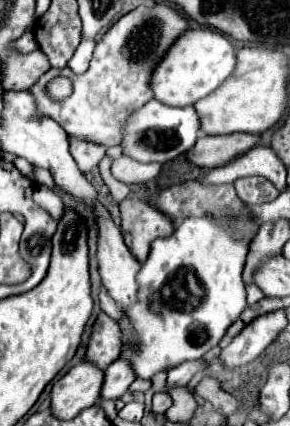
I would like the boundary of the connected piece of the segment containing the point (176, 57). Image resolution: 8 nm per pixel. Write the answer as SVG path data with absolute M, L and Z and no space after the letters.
M195 27L167 51L167 59L159 63L159 71L155 71L155 79L151 87L155 91L155 99L167 105L195 105L199 99L213 93L219 85L223 85L231 73L235 71L237 49L235 45L221 33L211 31L207 27Z

